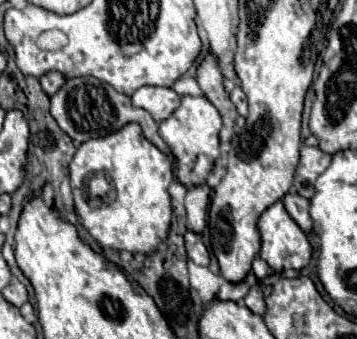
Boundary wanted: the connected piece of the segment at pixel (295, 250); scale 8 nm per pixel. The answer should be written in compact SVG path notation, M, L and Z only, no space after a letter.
M280 200L262 212L258 218L258 232L262 238L258 256L274 270L300 270L310 262L312 246Z

